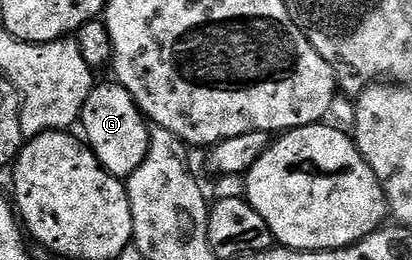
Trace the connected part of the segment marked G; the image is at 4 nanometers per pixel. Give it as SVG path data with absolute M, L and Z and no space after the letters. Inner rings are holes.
M118 81L110 82L100 82L92 87L83 106L81 135L91 152L97 157L99 164L113 178L126 181L137 169L137 165L145 161L145 153L149 153L151 127L143 112L133 101L131 94Z

